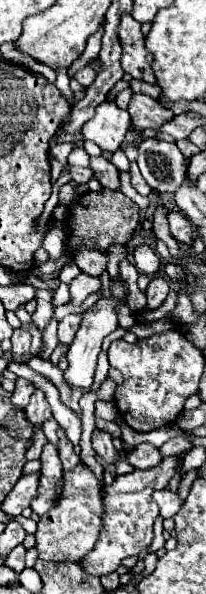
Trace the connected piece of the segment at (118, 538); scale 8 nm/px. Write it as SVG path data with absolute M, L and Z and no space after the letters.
M165 456L157 466L149 470L133 470L131 474L117 476L111 486L105 488L105 516L103 516L103 530L99 534L99 540L95 548L79 562L79 566L93 576L111 574L121 566L123 558L137 556L141 550L149 548L153 540L153 522L159 516L159 506L153 502L151 494L153 490L161 490L169 484L169 480L175 476L175 468L179 468L183 462L183 456Z

